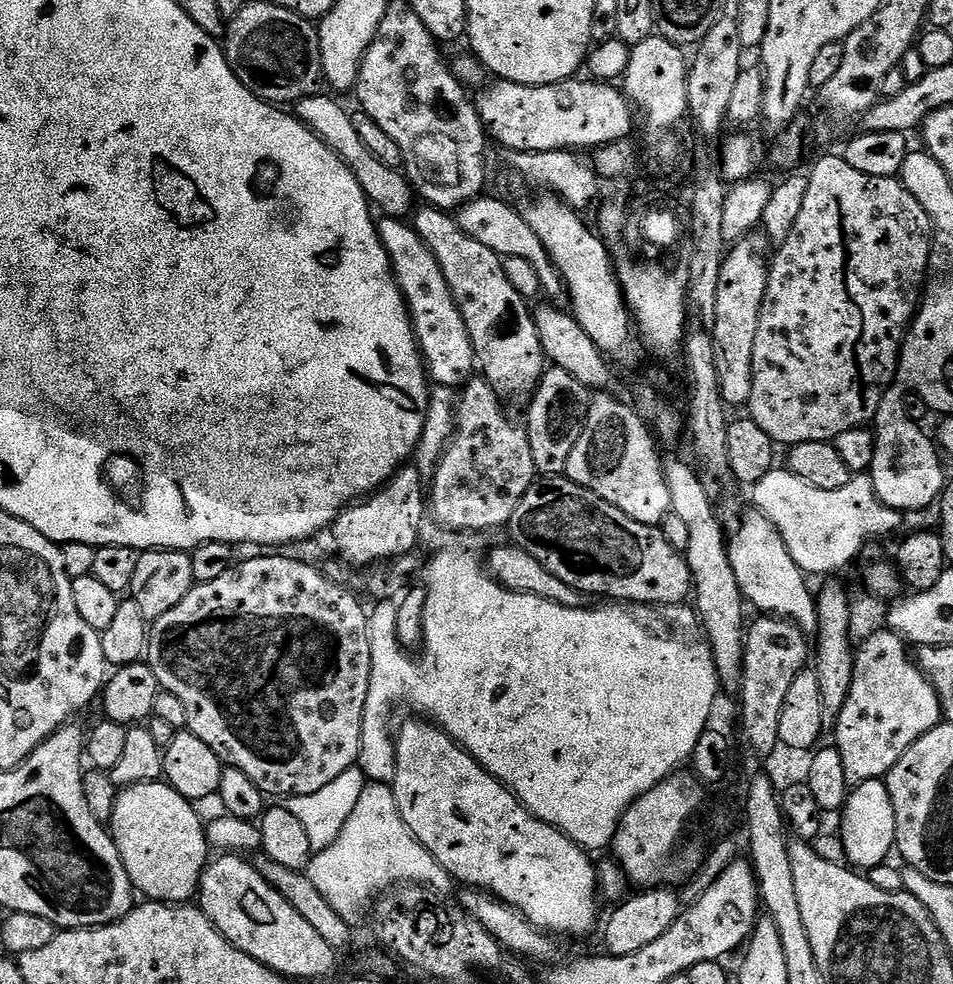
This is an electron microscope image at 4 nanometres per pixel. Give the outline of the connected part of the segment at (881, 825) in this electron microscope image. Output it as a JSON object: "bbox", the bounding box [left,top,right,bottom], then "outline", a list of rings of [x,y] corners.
{"bbox":[838,779,896,870],"outline":[[[883,779],[859,781],[849,791],[840,818],[838,835],[844,847],[844,860],[853,869],[869,870],[878,867],[889,859],[888,855],[893,855],[896,847],[894,802],[890,802],[890,790]]]}

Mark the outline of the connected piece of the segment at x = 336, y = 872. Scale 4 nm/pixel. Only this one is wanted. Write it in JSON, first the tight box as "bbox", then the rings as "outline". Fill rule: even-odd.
{"bbox":[306,794,454,922],"outline":[[[365,794],[358,798],[358,806],[354,806],[354,812],[346,818],[346,826],[342,826],[336,841],[315,853],[308,861],[306,871],[318,894],[322,894],[322,898],[349,922],[357,922],[363,916],[365,919],[377,897],[401,882],[430,888],[440,894],[454,884],[434,854],[430,854],[407,826],[400,823],[398,802],[391,794]]]}

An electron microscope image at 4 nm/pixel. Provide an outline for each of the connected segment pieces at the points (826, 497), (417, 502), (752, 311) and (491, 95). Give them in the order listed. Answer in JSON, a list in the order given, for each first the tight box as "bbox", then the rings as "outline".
[{"bbox":[750,466,902,577],"outline":[[[777,466],[762,482],[751,485],[750,492],[755,511],[774,522],[774,530],[790,550],[790,558],[809,577],[840,574],[867,546],[871,536],[890,535],[902,520],[901,513],[880,501],[868,474],[853,475],[842,490],[818,490],[818,486],[802,482],[787,467]]]},{"bbox":[330,466,426,570],"outline":[[[415,466],[401,467],[400,471],[388,481],[387,485],[361,499],[359,502],[347,507],[340,513],[330,529],[332,540],[336,543],[336,552],[348,564],[356,568],[368,570],[375,565],[396,560],[399,556],[409,555],[412,548],[420,540],[420,527],[424,524],[426,516],[426,484],[422,481],[422,473]]]},{"bbox":[712,230,770,406],"outline":[[[755,230],[731,247],[730,253],[725,255],[724,265],[718,278],[718,303],[714,305],[714,330],[712,341],[714,342],[714,354],[718,366],[718,382],[722,390],[724,403],[729,406],[747,405],[752,393],[752,367],[754,366],[754,338],[758,338],[758,322],[762,314],[762,306],[766,298],[768,286],[768,272],[770,258],[766,254],[768,247],[767,237],[763,231]]]},{"bbox":[474,78,633,152],"outline":[[[591,78],[560,80],[556,84],[515,84],[497,79],[479,89],[474,103],[487,135],[508,152],[559,152],[561,150],[595,150],[605,144],[628,140],[632,132],[633,105],[619,87]]]}]

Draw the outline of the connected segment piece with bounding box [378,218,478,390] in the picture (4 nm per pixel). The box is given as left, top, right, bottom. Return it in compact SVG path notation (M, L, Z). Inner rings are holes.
M384 218L378 227L380 240L392 263L392 275L400 283L404 301L408 303L412 329L420 343L420 355L424 357L429 377L441 388L463 389L473 379L475 372L472 371L477 371L478 365L466 322L442 274L442 266L438 266L428 243L417 234L411 223L400 218Z

